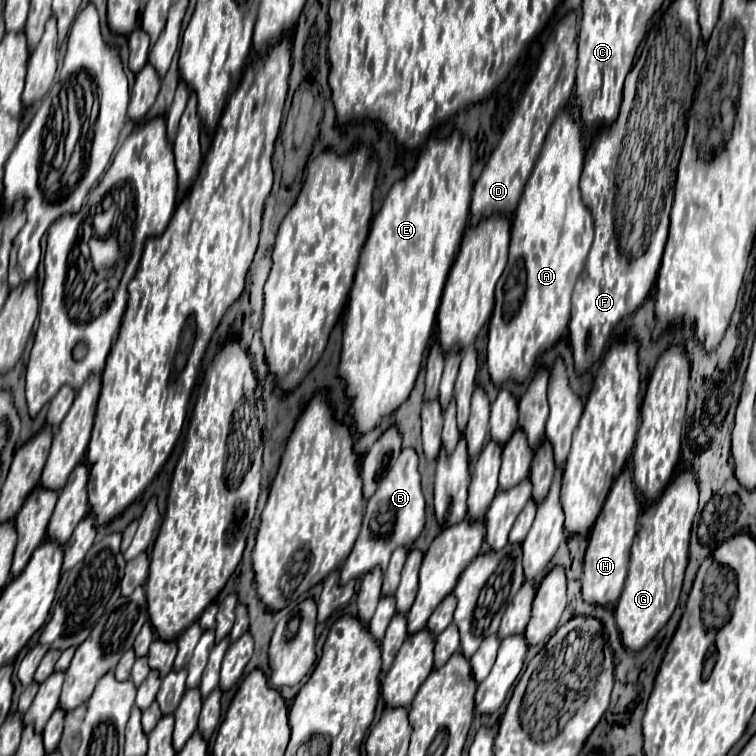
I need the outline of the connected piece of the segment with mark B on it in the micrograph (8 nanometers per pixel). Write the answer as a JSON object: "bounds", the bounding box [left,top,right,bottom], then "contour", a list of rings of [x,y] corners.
{"bounds":[341,449,425,583],"contour":[[[403,449],[397,463],[391,467],[391,471],[385,475],[385,479],[373,493],[373,497],[367,501],[361,533],[341,567],[341,583],[347,583],[349,579],[361,579],[367,571],[371,571],[377,565],[385,571],[393,549],[399,545],[409,549],[413,541],[419,537],[423,525],[425,499],[421,493],[421,477],[417,471],[417,453],[413,449]]]}

